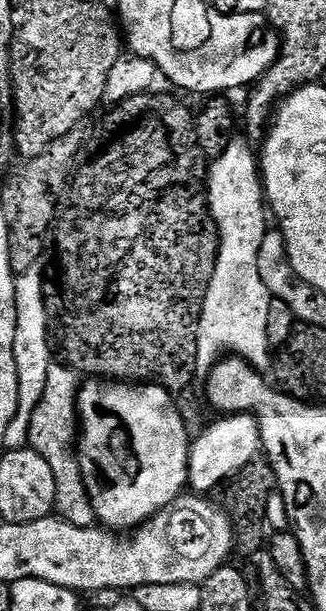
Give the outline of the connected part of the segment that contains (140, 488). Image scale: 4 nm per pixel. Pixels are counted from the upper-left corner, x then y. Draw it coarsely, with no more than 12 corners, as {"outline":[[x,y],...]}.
{"outline":[[79,389],[95,518],[130,533],[184,494],[191,443],[172,392]]}

